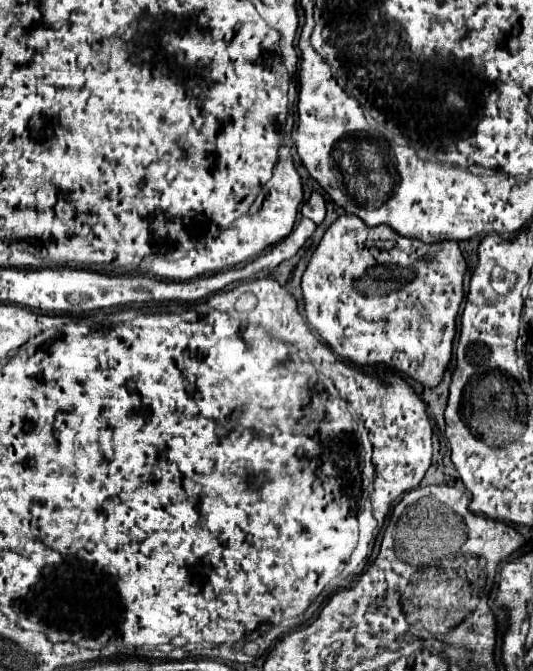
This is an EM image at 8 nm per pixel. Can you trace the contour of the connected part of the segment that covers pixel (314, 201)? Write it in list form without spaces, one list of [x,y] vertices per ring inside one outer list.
[[[313,193],[301,207],[301,215],[315,221],[317,225],[325,219],[325,197],[321,193]]]

